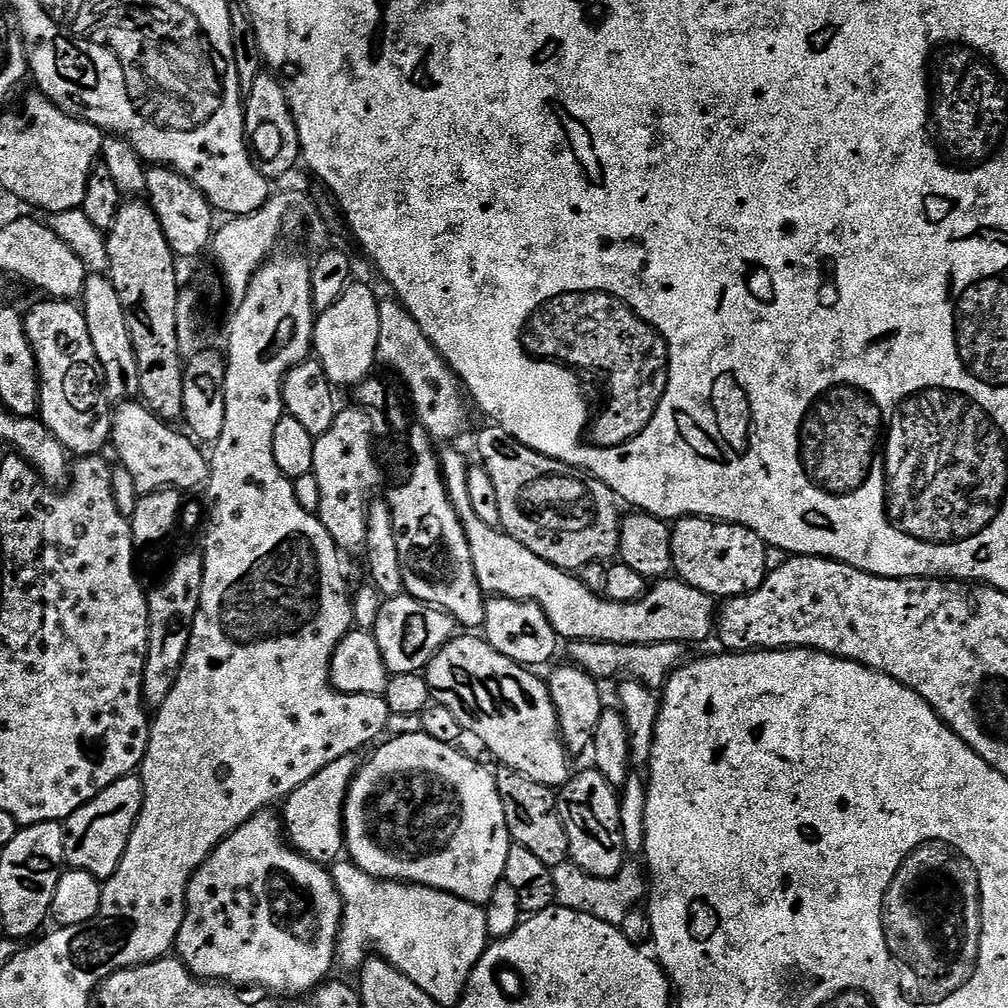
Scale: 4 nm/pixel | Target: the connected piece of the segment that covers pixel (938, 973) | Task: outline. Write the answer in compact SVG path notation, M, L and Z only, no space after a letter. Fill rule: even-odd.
M929 842L920 845L914 850L914 855L906 858L903 869L898 870L898 874L894 878L894 882L890 882L890 890L884 899L884 933L886 934L886 942L888 949L891 950L893 956L901 965L906 964L910 971L916 975L916 980L920 983L920 988L928 996L936 996L935 998L947 998L955 995L963 989L964 985L969 983L972 971L976 965L978 958L978 950L980 949L980 931L982 930L982 914L980 913L980 879L976 873L976 867L970 863L965 856L960 855L954 848L948 847L944 842ZM912 924L921 924L922 927L928 928L928 932L912 932Z

